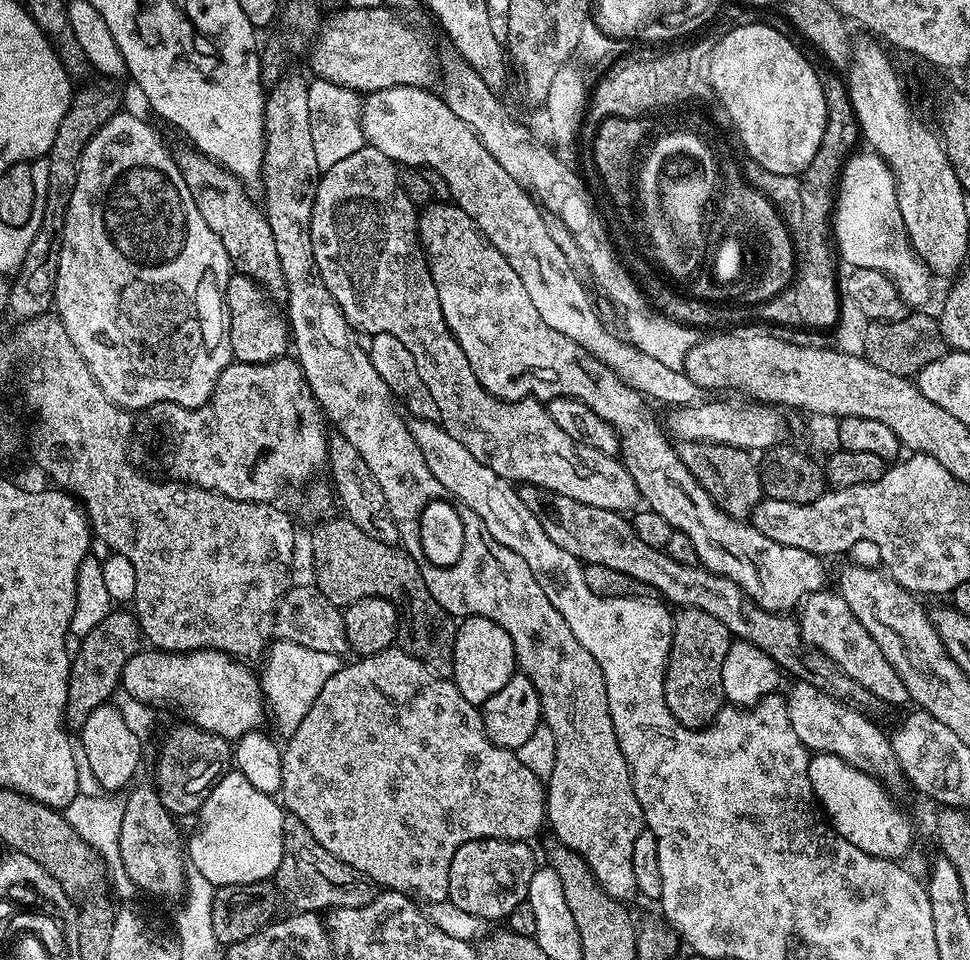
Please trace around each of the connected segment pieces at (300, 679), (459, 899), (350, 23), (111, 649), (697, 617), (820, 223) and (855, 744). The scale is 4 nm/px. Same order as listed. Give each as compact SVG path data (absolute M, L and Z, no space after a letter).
M273 639L266 649L263 664L264 672L261 671L259 677L264 703L281 737L287 738L294 734L294 730L298 730L302 718L306 718L306 710L314 706L314 698L318 698L322 686L334 678L342 666L342 660L334 652L309 650L307 646L298 646L298 642Z
M471 840L466 846L458 846L454 854L454 862L450 862L450 878L448 879L448 899L462 910L482 918L485 922L503 921L514 910L514 906L525 903L528 899L530 878L535 874L538 861L529 845L522 840Z
M387 6L345 7L329 15L310 48L315 75L361 94L394 86L431 89L438 80L438 64L432 61L432 48L427 38L400 16L403 15Z
M112 610L106 614L102 622L98 623L85 636L79 637L74 655L71 657L72 665L68 675L68 693L64 718L67 727L72 730L82 728L86 718L89 718L96 707L109 703L112 695L118 692L122 684L124 667L130 658L142 648L142 629L140 621L131 611L118 612Z
M681 608L675 613L672 625L672 649L664 671L664 697L670 714L674 714L674 718L682 726L706 728L725 707L726 701L722 690L722 662L726 662L726 654L730 650L733 639L726 625L718 622L714 614L706 614L706 610Z
M828 66L816 68L816 73L822 86L822 98L826 98L826 130L822 134L822 142L818 146L818 154L814 154L814 162L806 166L806 170L794 176L779 176L763 168L757 160L745 159L742 164L744 179L749 184L767 196L772 205L788 228L795 252L795 277L796 288L796 316L805 329L832 330L837 325L840 316L840 295L842 284L836 281L836 264L838 265L838 252L834 247L834 205L838 195L838 181L843 172L849 156L857 151L862 140L860 121L856 118L856 111L850 102L848 85L845 77L839 71Z
M795 681L793 685L790 694L787 693L786 696L787 713L790 714L794 734L797 734L810 752L824 752L840 757L855 769L875 776L889 789L896 790L900 784L903 785L903 769L894 754L892 741L886 732L884 734L881 728L874 724L876 722L871 717L858 714L850 707L835 702L834 698L809 683Z

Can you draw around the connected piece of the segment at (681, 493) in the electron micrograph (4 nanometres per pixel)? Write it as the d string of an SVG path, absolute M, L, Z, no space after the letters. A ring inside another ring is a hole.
M632 387L628 392L620 392L620 396L616 396L616 404L612 404L612 416L620 416L620 420L613 420L610 425L620 437L622 463L634 478L647 509L665 518L673 531L689 535L690 542L698 553L699 565L720 577L730 578L756 605L762 606L768 612L791 613L810 593L821 591L825 587L824 579L828 576L827 570L824 569L825 561L806 550L783 548L781 544L763 535L751 523L744 523L741 519L727 515L682 462L677 447L670 444L671 439L661 423L659 426L647 404L649 403L645 397Z

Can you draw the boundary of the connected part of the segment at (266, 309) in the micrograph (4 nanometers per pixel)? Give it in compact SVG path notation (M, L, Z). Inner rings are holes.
M229 275L228 283L223 285L224 306L228 310L228 344L232 348L233 361L241 364L268 364L279 360L290 348L290 329L285 313L275 308L269 293L248 276Z

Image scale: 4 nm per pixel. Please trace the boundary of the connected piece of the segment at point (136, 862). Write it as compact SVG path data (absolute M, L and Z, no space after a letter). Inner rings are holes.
M155 783L131 785L128 797L123 797L119 863L125 868L126 877L137 889L164 898L179 899L186 890L185 841L180 840L177 821L162 806Z

